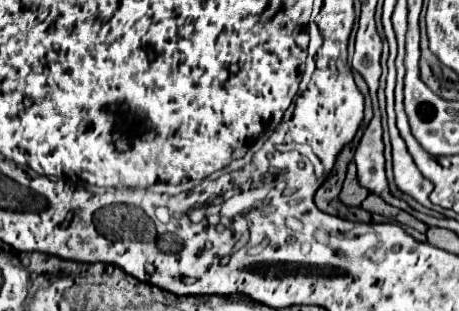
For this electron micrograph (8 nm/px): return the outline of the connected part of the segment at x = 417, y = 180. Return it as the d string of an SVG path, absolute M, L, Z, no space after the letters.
M385 88L387 96L387 118L389 118L389 136L391 136L391 154L393 154L393 174L395 174L395 184L401 192L409 194L415 198L419 204L425 208L437 210L429 202L429 192L433 190L433 184L417 170L413 158L407 152L407 146L403 138L397 132L395 126L395 110L393 110L393 88Z

